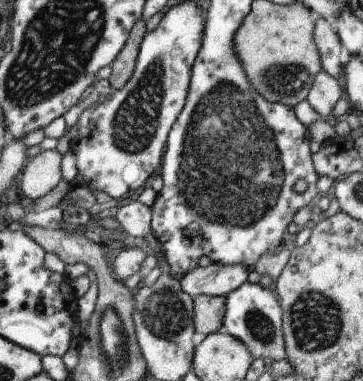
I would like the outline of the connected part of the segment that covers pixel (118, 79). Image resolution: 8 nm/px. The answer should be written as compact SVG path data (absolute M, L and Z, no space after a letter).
M141 16L129 30L125 44L110 62L111 73L108 77L110 91L119 90L131 78L141 38L145 36L145 20Z

